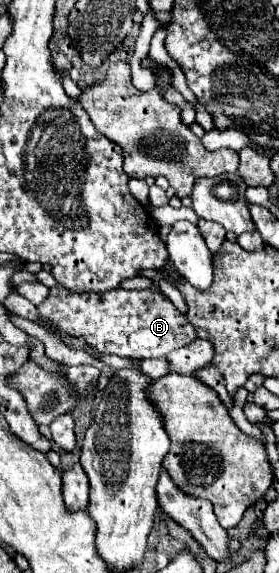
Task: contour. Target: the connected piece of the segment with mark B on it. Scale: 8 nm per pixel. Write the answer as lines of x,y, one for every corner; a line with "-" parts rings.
63,284
51,288
49,298
37,306
39,326
51,334
83,338
95,354
115,354
129,358
161,358
171,350
191,344
197,336
189,320
173,302
153,290
109,290
109,292
73,292

